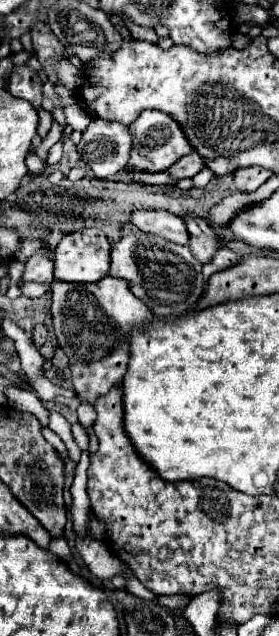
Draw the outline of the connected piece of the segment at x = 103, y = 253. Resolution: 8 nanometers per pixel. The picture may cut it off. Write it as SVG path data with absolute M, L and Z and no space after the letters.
M93 230L67 234L55 248L55 278L65 282L97 282L109 274L111 242Z

